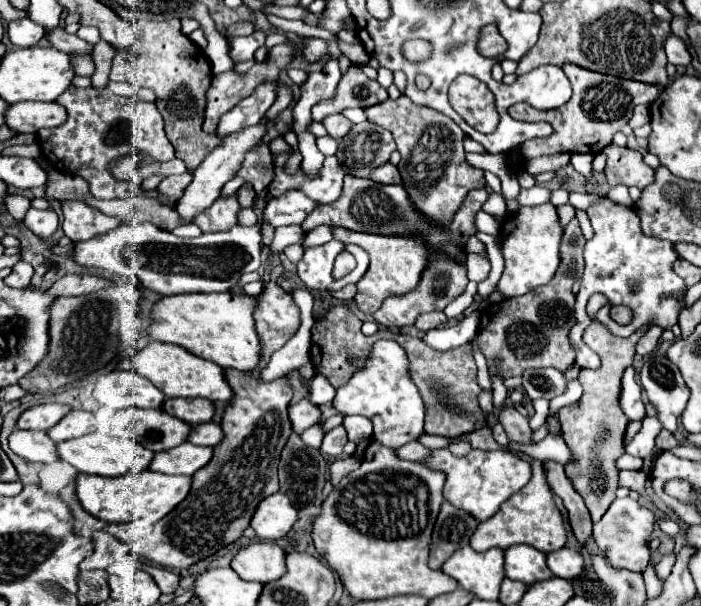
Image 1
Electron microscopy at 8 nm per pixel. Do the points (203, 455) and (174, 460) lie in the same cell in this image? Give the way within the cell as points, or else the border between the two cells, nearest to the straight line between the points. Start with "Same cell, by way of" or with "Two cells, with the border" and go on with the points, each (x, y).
Same cell, by way of (192, 453)

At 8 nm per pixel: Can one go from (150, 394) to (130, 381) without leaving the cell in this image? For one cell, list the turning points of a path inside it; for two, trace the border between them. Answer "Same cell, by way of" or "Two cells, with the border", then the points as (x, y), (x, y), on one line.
Same cell, by way of (139, 389)

